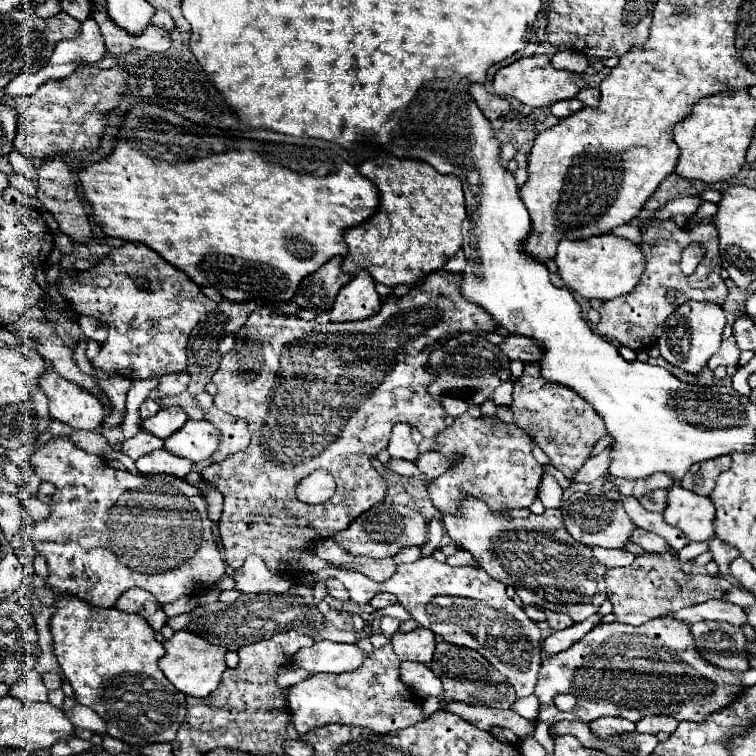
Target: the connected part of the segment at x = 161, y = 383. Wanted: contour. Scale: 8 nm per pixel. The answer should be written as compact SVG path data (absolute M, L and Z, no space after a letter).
M188 372L168 374L168 376L158 378L158 390L160 390L164 396L176 396L176 394L180 394L180 392L186 390L188 382L190 382Z

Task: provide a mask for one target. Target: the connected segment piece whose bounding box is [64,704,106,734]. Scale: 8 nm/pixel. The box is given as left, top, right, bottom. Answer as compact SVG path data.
M74 704L72 708L64 708L66 716L72 720L74 726L80 726L80 728L88 728L88 730L94 730L98 734L104 734L106 732L106 724L102 722L100 716L96 716L90 708L82 706L82 704Z

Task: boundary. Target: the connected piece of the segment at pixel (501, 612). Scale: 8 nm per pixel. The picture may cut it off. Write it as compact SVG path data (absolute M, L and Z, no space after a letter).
M432 556L420 558L414 564L404 564L396 570L392 578L378 584L360 572L323 568L315 573L318 580L335 577L344 584L350 599L366 604L379 592L396 594L398 602L418 620L420 626L442 636L446 642L456 646L466 646L480 652L496 670L500 670L508 682L514 686L516 696L524 698L534 692L536 676L540 670L540 650L542 634L536 622L532 622L526 612L514 604L506 594L506 586L490 578L480 568L452 568L446 562L438 562Z

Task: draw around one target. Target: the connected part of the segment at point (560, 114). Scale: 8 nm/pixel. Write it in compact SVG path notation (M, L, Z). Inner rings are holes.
M562 100L562 102L556 102L554 106L550 106L550 112L556 116L556 118L566 118L578 110L582 110L584 104L580 100Z

